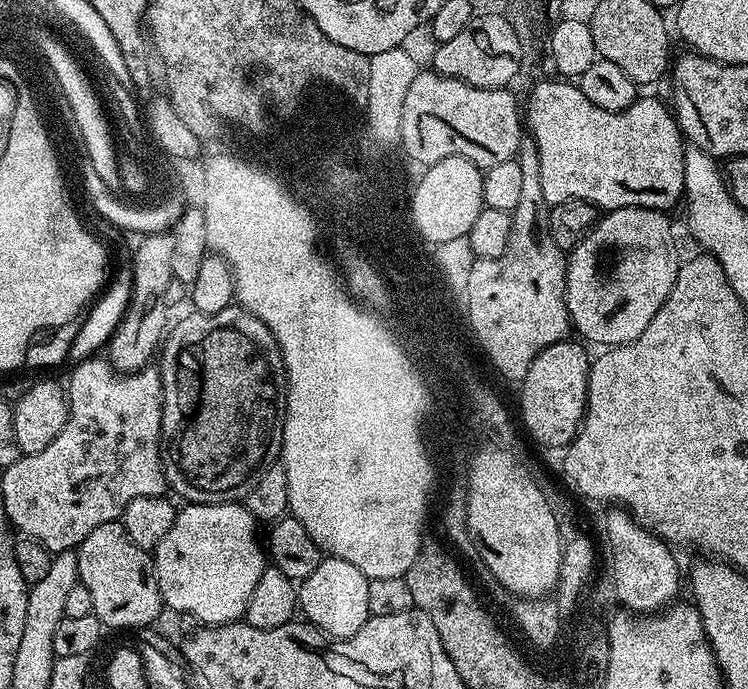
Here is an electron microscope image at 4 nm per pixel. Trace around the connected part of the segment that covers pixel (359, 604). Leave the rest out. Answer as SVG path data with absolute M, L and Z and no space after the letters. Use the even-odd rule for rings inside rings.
M325 555L320 561L318 570L310 574L299 585L298 608L303 619L313 629L321 628L328 638L347 638L353 636L367 622L368 603L366 590L369 579L350 562L342 562L342 558ZM316 627L316 628L315 628Z

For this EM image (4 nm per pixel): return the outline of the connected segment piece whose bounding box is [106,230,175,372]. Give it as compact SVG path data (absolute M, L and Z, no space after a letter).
M167 230L145 235L141 240L144 241L137 246L130 261L132 296L128 299L128 309L122 322L116 327L116 333L106 345L107 359L120 372L138 372L141 368L149 367L161 351L162 341L170 328L166 290L173 277L175 238Z

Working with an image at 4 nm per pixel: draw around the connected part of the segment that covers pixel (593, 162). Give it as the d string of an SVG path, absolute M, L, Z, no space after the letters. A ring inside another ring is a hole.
M555 78L556 80L540 80L528 92L528 108L526 104L526 124L532 127L530 132L531 139L536 141L538 146L538 166L542 173L542 194L546 198L546 202L551 206L553 204L561 204L567 200L585 200L591 204L595 204L597 209L611 210L613 208L655 208L657 212L667 213L668 208L672 208L676 203L681 203L684 196L684 185L686 177L684 177L684 148L685 141L682 139L679 124L671 107L668 108L660 100L644 100L637 98L634 103L626 110L621 112L611 112L610 110L602 110L602 106L594 106L594 102L590 102L590 98L586 98L586 94L582 94L579 83L569 82L564 78Z

